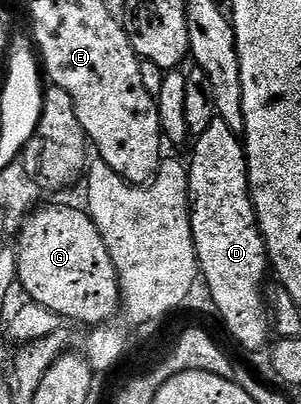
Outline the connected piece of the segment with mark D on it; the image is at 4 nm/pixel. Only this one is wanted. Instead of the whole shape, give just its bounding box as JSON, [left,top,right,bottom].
[188,117,272,351]

